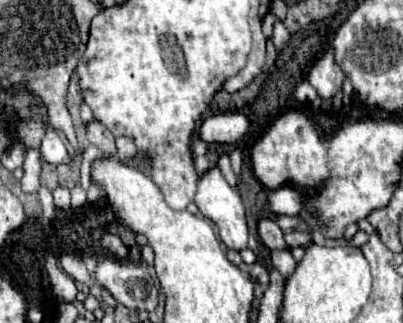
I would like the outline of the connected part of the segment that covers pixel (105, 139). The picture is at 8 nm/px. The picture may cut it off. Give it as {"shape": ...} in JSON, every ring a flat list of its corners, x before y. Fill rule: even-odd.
{"shape":[[94,121,86,127,86,133,88,133,88,139,90,143,94,143,106,157,116,157,116,149,114,149,114,135,100,123,100,121]]}

